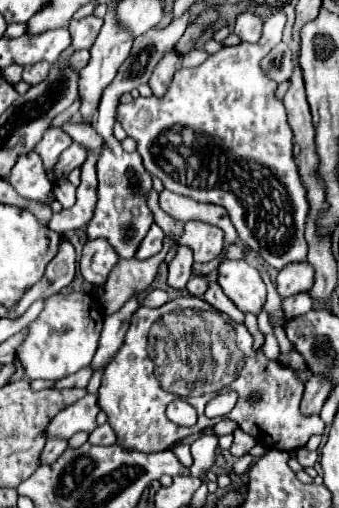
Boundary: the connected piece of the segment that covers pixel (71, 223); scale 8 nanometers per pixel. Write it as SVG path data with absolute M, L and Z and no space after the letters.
M89 151L85 163L81 165L81 185L76 189L76 203L71 209L61 209L59 213L53 213L51 221L47 223L51 231L65 235L67 231L81 229L91 221L91 215L95 211L95 199L97 199L95 163L97 163L97 153Z

